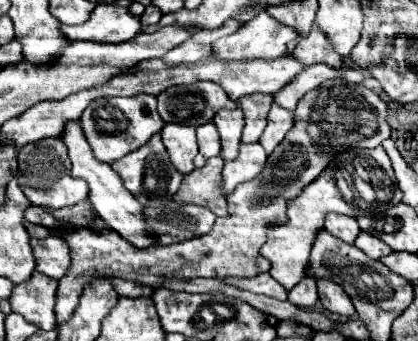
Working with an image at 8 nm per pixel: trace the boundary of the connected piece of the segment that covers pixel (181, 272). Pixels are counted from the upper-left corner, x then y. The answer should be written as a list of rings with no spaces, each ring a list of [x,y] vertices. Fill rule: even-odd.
[[[342,78],[322,82],[298,102],[298,108],[294,112],[294,126],[286,134],[284,142],[278,144],[278,148],[274,148],[274,152],[268,156],[266,166],[274,168],[274,176],[270,174],[270,170],[264,170],[250,182],[240,184],[232,194],[228,194],[228,206],[232,206],[232,214],[226,218],[218,218],[216,228],[196,240],[140,250],[122,240],[122,236],[118,236],[108,226],[82,228],[68,222],[58,222],[42,208],[30,206],[24,212],[24,218],[48,230],[60,230],[64,242],[70,248],[70,272],[66,272],[66,276],[62,276],[58,284],[58,324],[66,322],[72,316],[74,308],[78,306],[82,288],[98,276],[118,276],[142,282],[150,288],[160,288],[160,282],[166,278],[252,278],[262,272],[268,272],[270,262],[260,254],[260,248],[266,242],[266,228],[288,222],[286,204],[300,196],[300,192],[326,170],[332,158],[340,154],[340,150],[348,150],[348,146],[376,148],[386,138],[390,138],[390,126],[386,122],[386,116],[388,104],[366,86],[350,86],[350,82]]]

